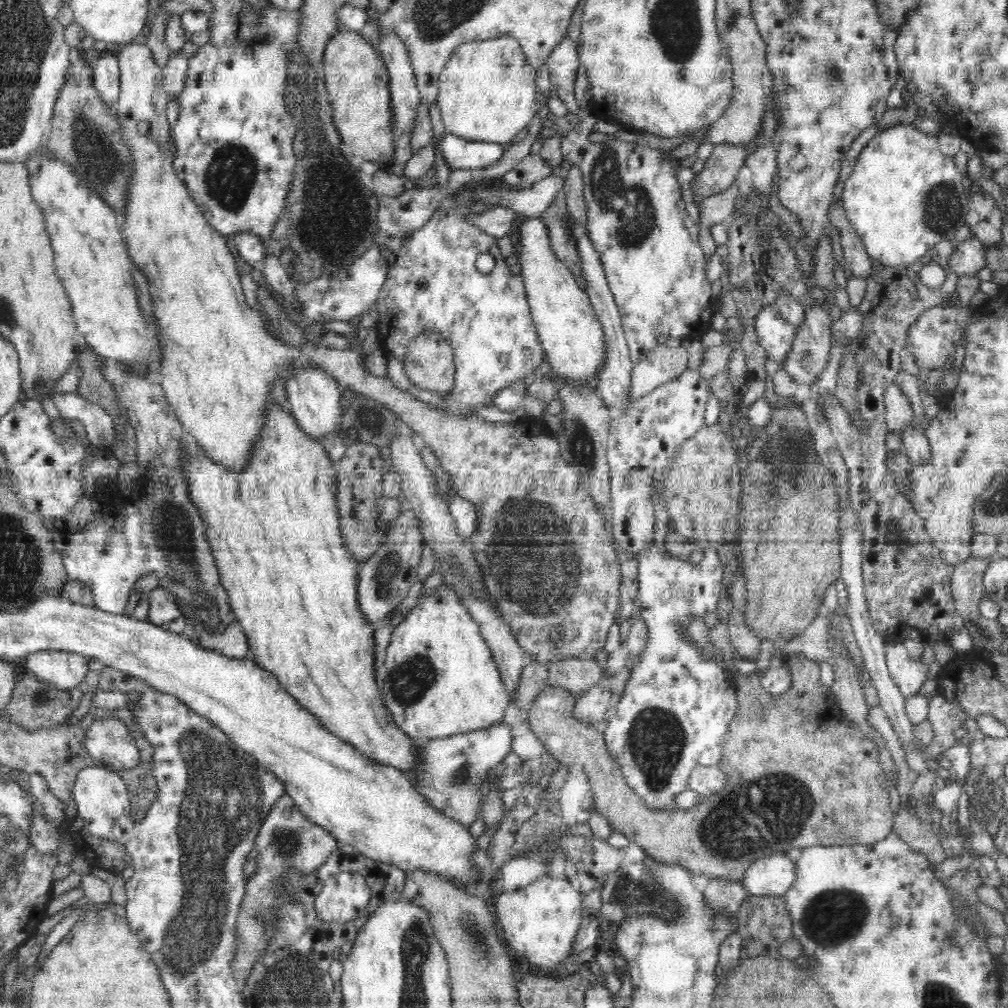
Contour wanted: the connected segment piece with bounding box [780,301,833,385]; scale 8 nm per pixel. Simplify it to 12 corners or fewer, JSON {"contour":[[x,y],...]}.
{"contour":[[805,306],[784,370],[813,384],[832,346],[832,316]]}

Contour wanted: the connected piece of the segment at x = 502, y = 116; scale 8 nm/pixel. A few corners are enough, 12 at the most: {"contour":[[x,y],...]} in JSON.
{"contour":[[516,38],[458,46],[445,132],[510,143],[544,105]]}

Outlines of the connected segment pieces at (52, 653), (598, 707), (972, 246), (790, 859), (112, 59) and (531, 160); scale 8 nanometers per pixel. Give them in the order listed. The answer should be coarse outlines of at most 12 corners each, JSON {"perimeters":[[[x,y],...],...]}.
{"perimeters":[[[62,650],[28,654],[28,675],[61,689],[79,686],[89,671],[83,655]],[[605,683],[587,688],[571,716],[580,722],[602,721],[612,693]],[[970,237],[954,244],[948,259],[957,276],[985,266],[985,245]],[[795,852],[759,858],[741,883],[750,895],[782,896]],[[116,56],[96,60],[93,85],[102,103],[111,106],[120,96]],[[529,154],[506,172],[510,189],[522,190],[551,176],[539,154]]]}

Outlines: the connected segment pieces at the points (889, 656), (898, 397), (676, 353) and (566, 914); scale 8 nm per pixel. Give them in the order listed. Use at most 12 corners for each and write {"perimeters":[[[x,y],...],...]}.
{"perimeters":[[[901,640],[886,644],[891,677],[906,698],[928,680],[928,665],[912,661]],[[894,382],[884,392],[886,427],[900,434],[913,420],[905,388]],[[658,344],[631,370],[629,400],[687,370],[688,350]],[[538,875],[495,904],[499,932],[553,975],[585,911],[571,875]]]}

